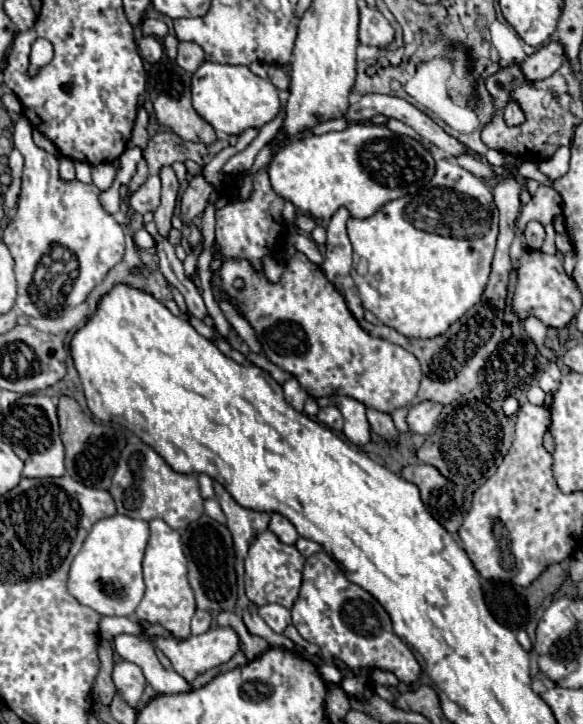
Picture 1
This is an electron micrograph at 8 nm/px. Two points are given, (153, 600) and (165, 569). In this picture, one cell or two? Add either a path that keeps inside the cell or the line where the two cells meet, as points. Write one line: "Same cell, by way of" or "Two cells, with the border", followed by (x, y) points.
Same cell, by way of (160, 594), (157, 571)

